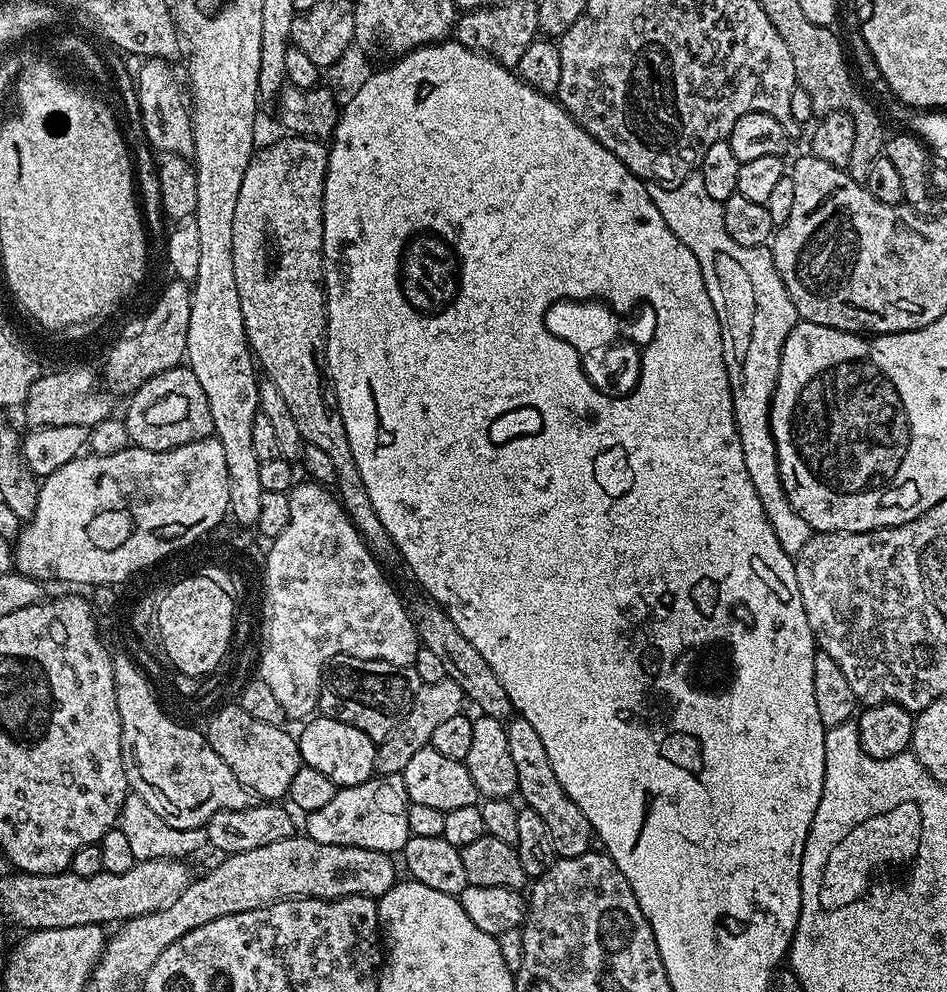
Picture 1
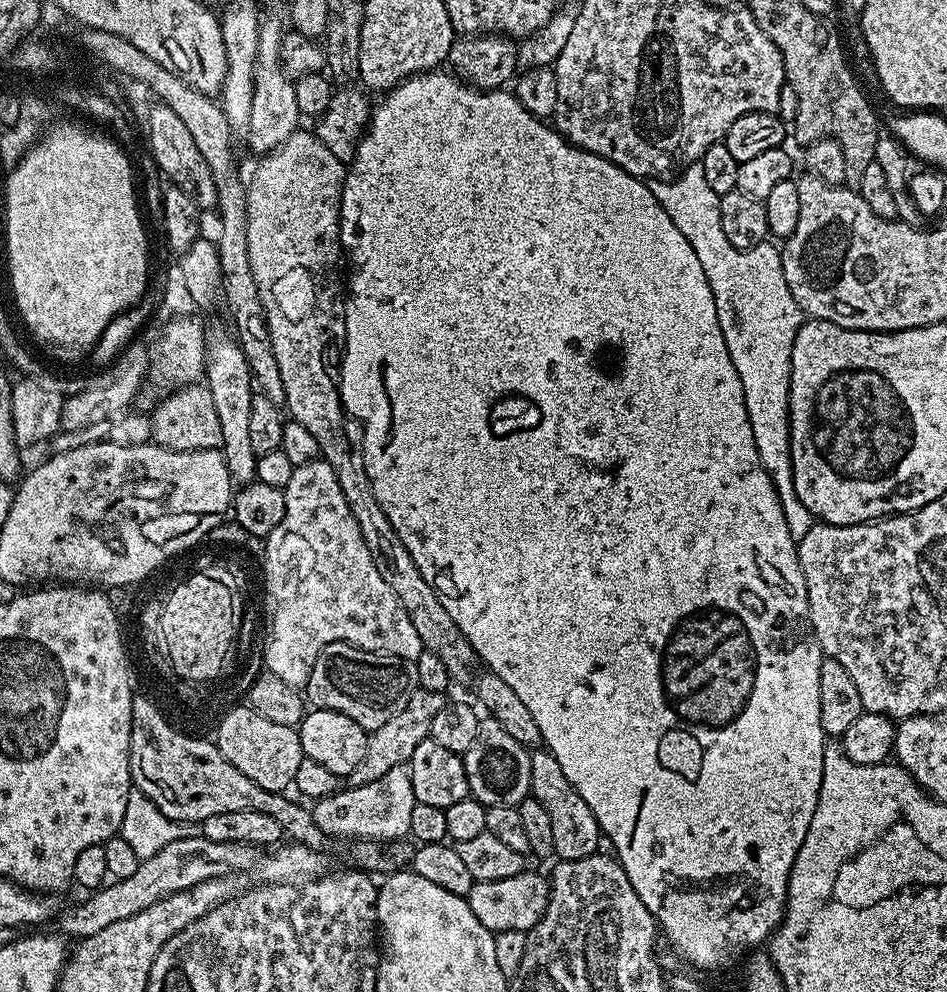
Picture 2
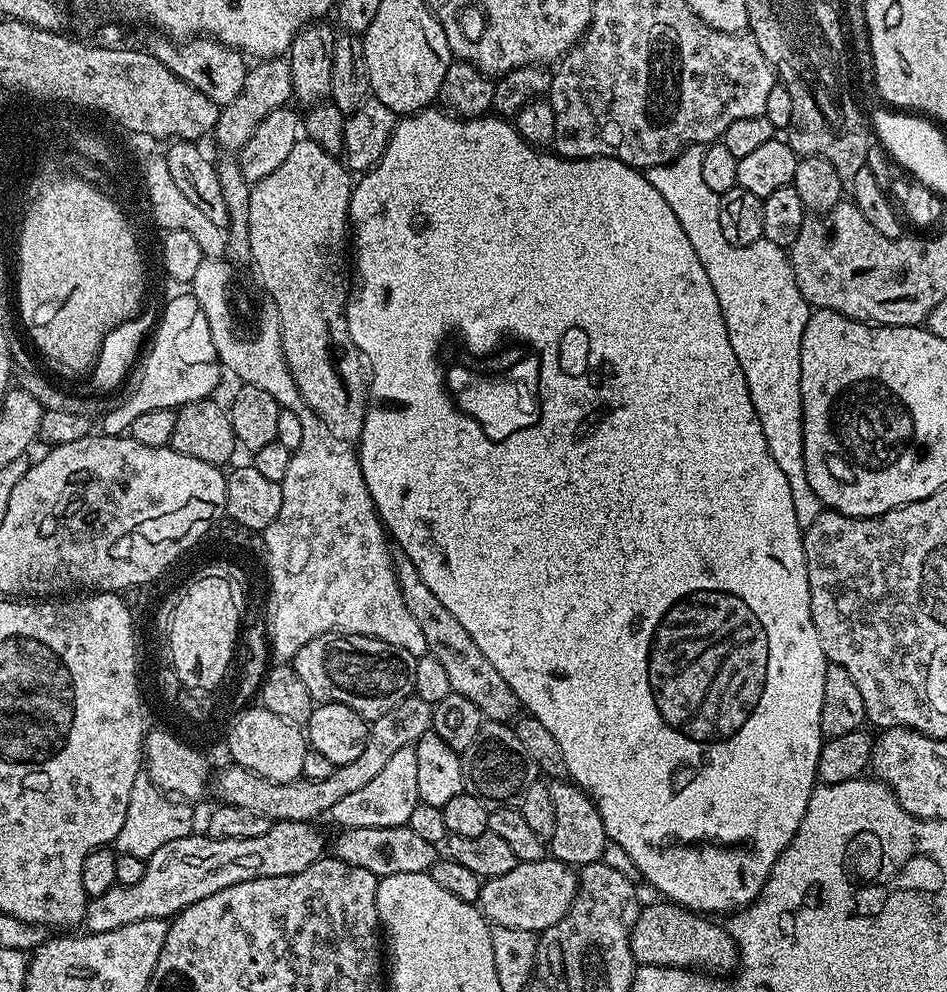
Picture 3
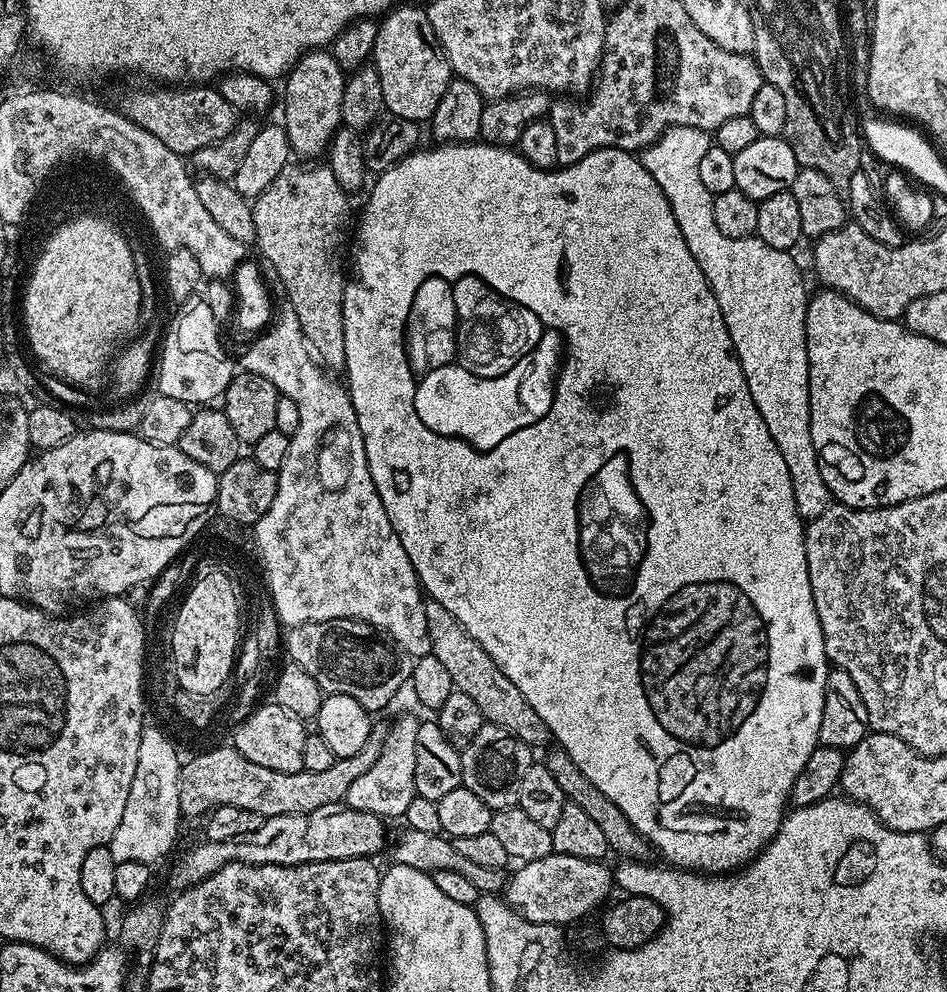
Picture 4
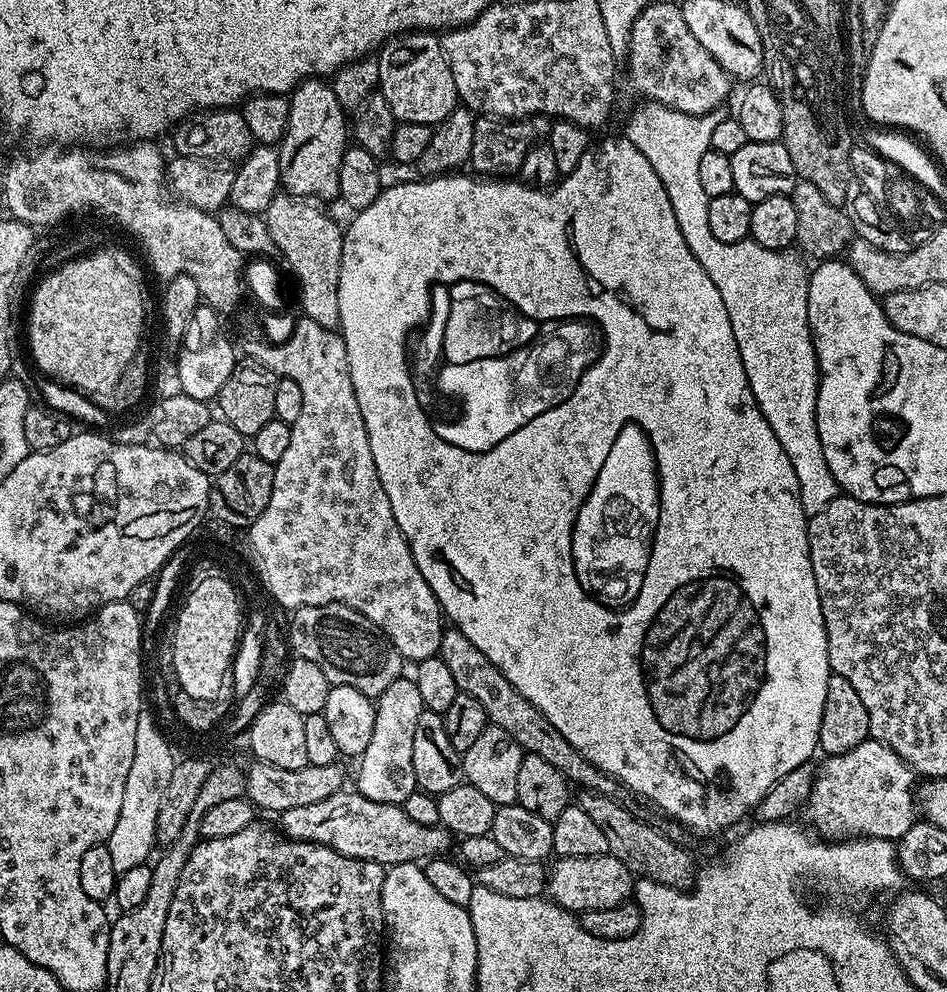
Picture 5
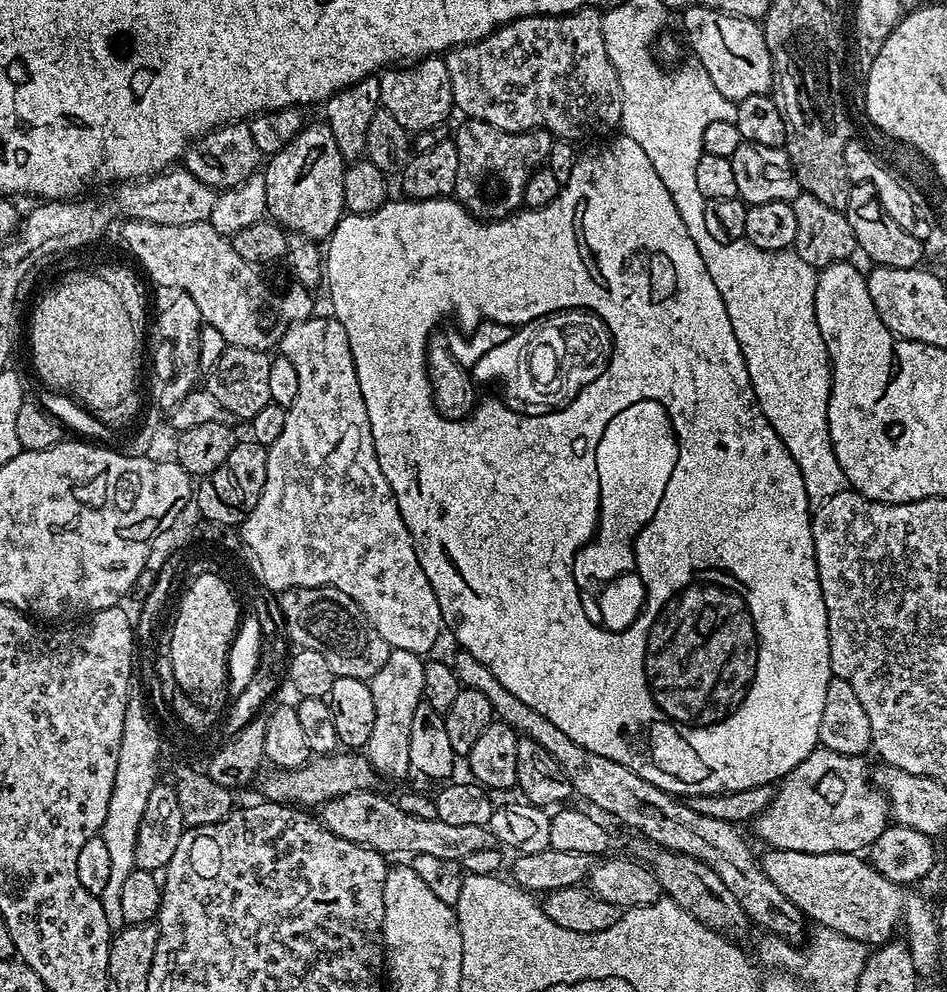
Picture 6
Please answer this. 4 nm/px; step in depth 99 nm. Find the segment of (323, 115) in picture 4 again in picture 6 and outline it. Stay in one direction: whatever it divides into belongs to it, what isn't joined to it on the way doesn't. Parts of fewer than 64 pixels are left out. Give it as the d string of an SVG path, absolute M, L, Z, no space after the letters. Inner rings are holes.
M320 122L320 124L305 123L304 129L263 165L262 175L266 182L268 216L289 233L304 236L307 240L327 241L332 231L338 226L340 217L346 212L343 196L345 169L344 155L342 150L338 150L338 142L334 140L330 126L326 122Z

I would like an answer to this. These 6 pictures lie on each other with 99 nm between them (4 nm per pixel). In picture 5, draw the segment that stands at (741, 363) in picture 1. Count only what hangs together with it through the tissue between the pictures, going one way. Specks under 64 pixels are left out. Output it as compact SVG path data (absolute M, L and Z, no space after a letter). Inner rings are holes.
M644 102L641 105L628 120L627 138L642 150L646 162L654 166L654 174L662 178L686 246L690 246L694 258L702 262L702 270L710 276L710 282L718 286L718 294L722 294L722 302L726 302L726 314L730 314L734 342L738 342L738 354L742 354L750 390L754 390L754 398L766 422L770 422L774 438L782 442L782 450L786 450L786 458L790 458L790 466L794 466L802 510L811 518L826 510L826 506L841 495L841 490L834 474L830 474L830 466L826 466L826 454L822 454L816 425L820 367L808 325L809 269L804 269L805 261L799 255L791 256L791 251L770 250L758 246L751 238L733 244L718 242L718 238L710 234L710 197L702 190L698 165L702 163L702 154L710 150L710 134L722 119L719 111L691 116L665 104Z

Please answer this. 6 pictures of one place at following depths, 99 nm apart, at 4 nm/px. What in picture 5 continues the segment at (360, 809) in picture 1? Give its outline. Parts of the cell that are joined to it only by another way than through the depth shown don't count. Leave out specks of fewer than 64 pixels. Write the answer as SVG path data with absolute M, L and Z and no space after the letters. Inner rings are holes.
M401 678L390 682L380 696L375 697L376 717L374 735L366 750L358 757L360 769L356 772L355 791L370 802L404 805L410 794L418 791L414 778L414 730L418 717L426 710L415 679Z

